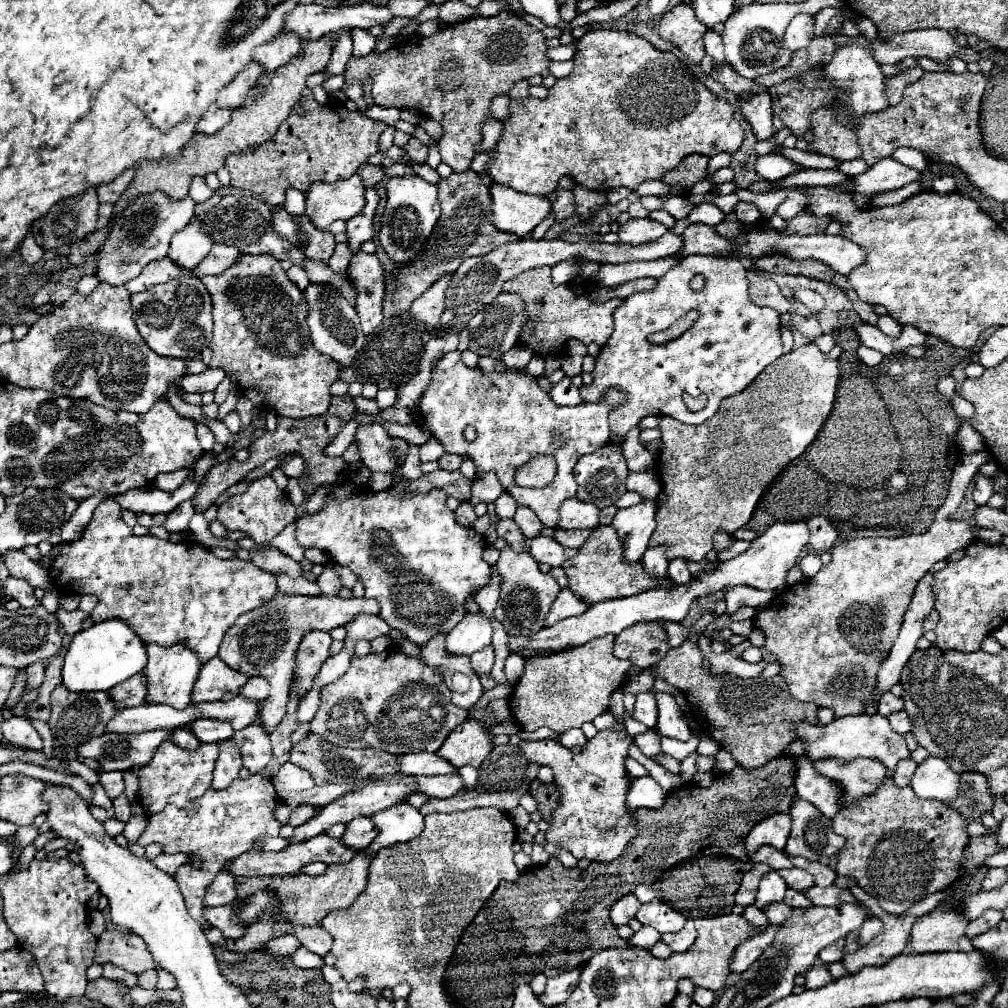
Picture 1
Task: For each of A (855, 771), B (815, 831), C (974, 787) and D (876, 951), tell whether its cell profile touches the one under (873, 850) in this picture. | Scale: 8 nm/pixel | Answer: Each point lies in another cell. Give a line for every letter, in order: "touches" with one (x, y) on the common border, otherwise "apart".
A: touches (865, 795)
B: touches (838, 834)
C: touches (957, 812)
D: touches (887, 911)

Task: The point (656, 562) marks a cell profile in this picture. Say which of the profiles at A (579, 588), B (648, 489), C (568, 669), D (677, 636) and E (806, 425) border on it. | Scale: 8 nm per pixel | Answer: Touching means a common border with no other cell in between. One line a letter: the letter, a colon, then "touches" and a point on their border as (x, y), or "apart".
A: touches (649, 575)
B: apart
C: apart
D: apart
E: touches (664, 547)

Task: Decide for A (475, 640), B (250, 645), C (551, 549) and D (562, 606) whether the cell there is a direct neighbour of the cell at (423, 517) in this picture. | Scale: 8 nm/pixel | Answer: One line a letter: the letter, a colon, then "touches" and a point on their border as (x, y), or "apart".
A: touches (457, 623)
B: touches (376, 601)
C: apart
D: apart

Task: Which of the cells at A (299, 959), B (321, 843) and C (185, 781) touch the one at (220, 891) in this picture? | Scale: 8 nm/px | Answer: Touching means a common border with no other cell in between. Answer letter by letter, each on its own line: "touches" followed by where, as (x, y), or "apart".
A: apart
B: touches (231, 871)
C: apart

